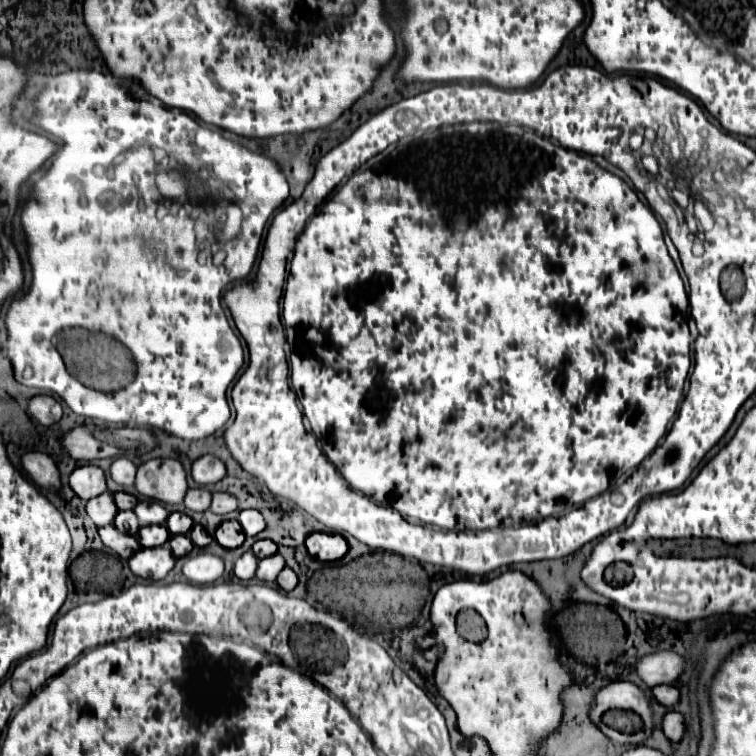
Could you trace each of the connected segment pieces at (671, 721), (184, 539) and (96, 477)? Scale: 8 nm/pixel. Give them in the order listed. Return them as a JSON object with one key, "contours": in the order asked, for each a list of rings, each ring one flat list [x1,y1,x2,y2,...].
{"contours":[[[669,712,665,716,665,722,663,722,663,728,665,728,665,736,671,740,671,742,679,742,685,734,685,724,683,724,683,714,679,712]],[[171,536,169,546,171,546,171,550,173,550,173,554,175,554,177,558,189,554,189,552,195,548,195,544,191,542,189,536]],[[85,464,79,466,71,478,69,478,69,486,71,490,81,498,81,500,91,500,97,494,103,494,107,490,105,484,105,472,99,466,93,464]]]}

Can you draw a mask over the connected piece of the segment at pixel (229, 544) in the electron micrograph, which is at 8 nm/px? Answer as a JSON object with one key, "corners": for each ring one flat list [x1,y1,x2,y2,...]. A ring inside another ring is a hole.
{"corners":[[229,520,229,522,223,522,217,532,215,532,215,538,221,546,225,548,237,548,245,542,245,534,243,534,243,528,239,526,237,520]]}

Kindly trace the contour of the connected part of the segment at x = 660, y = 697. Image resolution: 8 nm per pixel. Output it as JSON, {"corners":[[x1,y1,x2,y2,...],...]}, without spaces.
{"corners":[[655,686,653,688,653,696,657,698,657,702,661,702,663,706,675,706,679,702,679,688,677,686]]}

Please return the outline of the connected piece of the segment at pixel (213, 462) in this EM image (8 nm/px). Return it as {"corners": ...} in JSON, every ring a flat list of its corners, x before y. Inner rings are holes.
{"corners":[[201,456,193,462,191,476,199,486,217,484,225,478,225,464,215,456]]}

